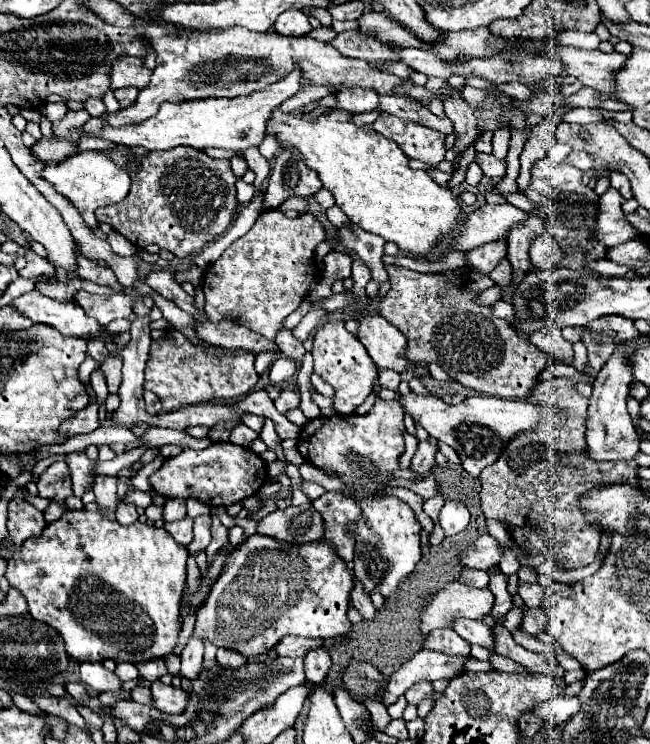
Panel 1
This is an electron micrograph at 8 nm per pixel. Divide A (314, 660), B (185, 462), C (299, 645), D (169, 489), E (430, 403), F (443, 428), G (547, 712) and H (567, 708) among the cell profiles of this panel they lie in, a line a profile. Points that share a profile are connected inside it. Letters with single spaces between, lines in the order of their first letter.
A
B D
C
E F
G H

